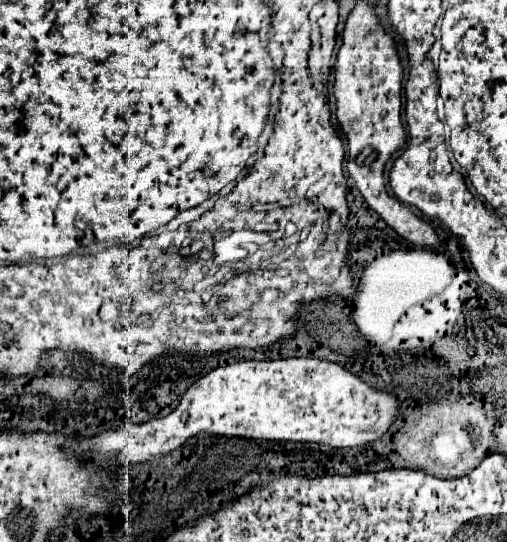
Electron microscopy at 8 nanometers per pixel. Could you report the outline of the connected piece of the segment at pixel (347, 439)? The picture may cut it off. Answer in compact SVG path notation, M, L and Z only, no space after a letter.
M286 358L286 360L242 360L218 366L200 380L196 380L182 396L178 408L170 417L153 418L142 426L120 426L118 430L104 432L92 440L80 442L82 448L94 452L118 452L122 462L146 462L152 456L166 454L198 432L220 436L242 436L262 440L294 440L294 442L320 442L334 448L352 448L378 440L398 416L398 402L394 396L370 388L346 368L320 358Z

